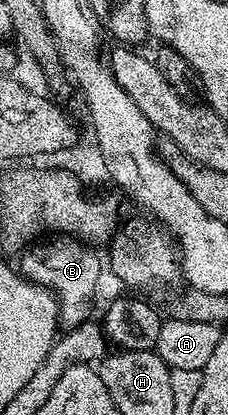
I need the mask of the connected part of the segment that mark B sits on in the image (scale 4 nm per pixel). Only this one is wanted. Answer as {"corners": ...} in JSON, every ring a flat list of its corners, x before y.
{"corners":[[59,233,54,237,44,238,38,245,28,246,18,256,19,274,37,285,48,287,58,299,60,328,79,327,92,318,91,302,95,299,95,286,98,285,99,274,105,271,105,267,104,264,103,267,99,264,98,257,91,251,94,250,75,236]]}

